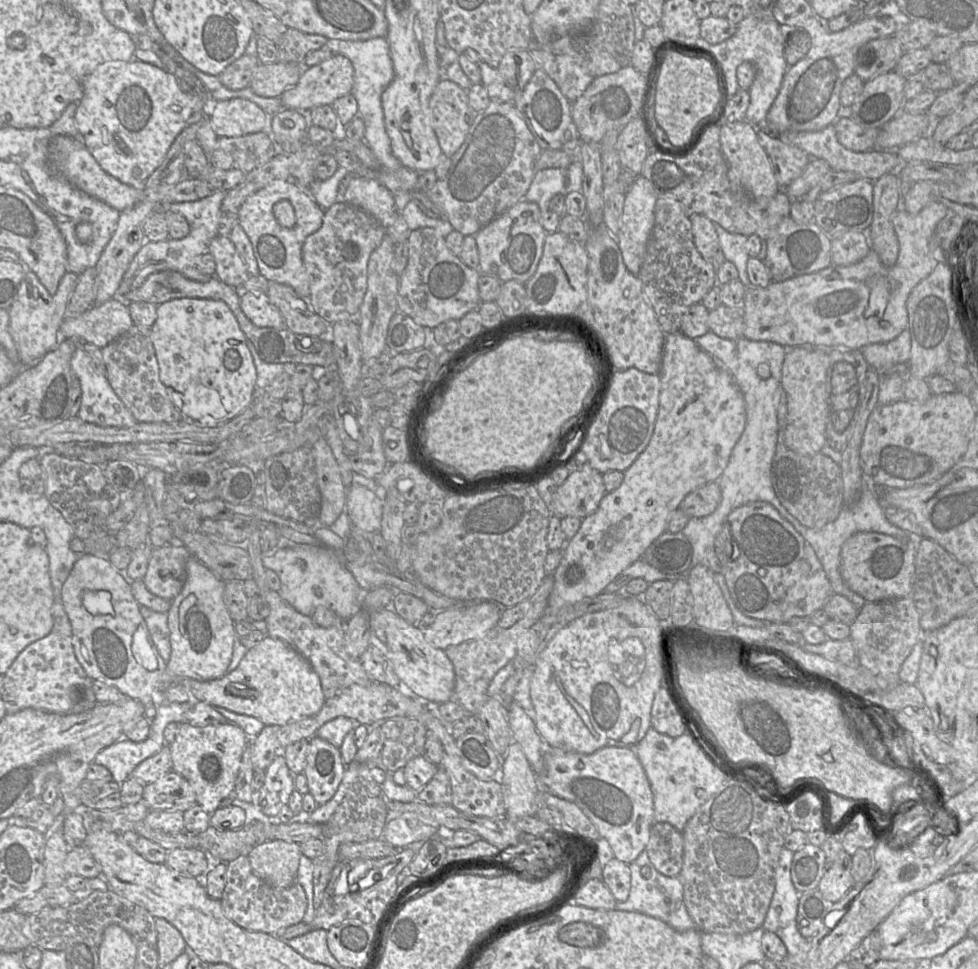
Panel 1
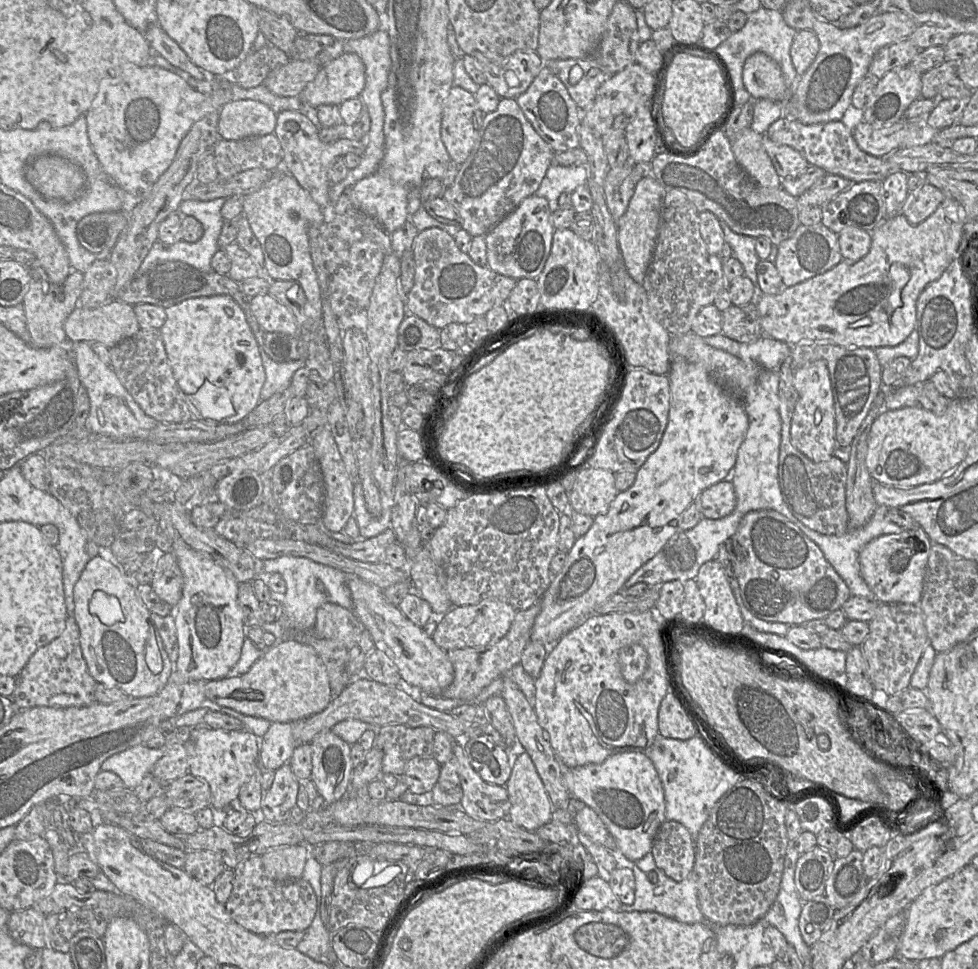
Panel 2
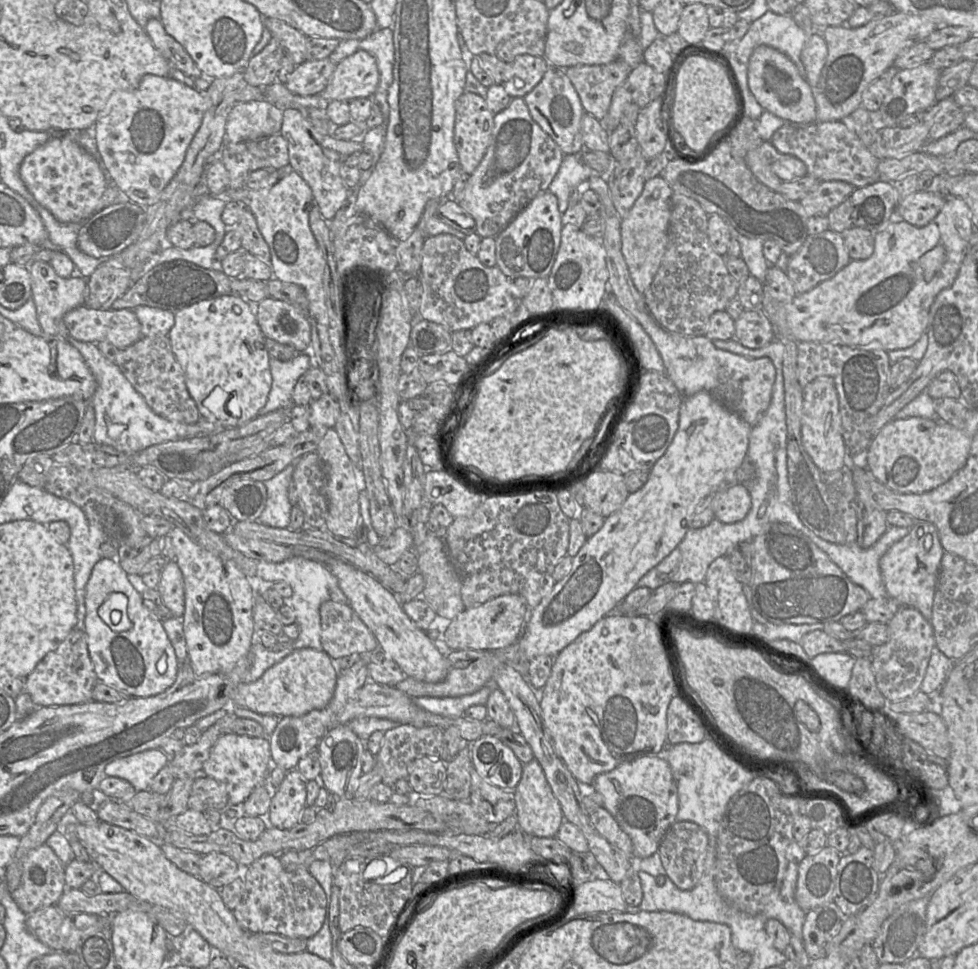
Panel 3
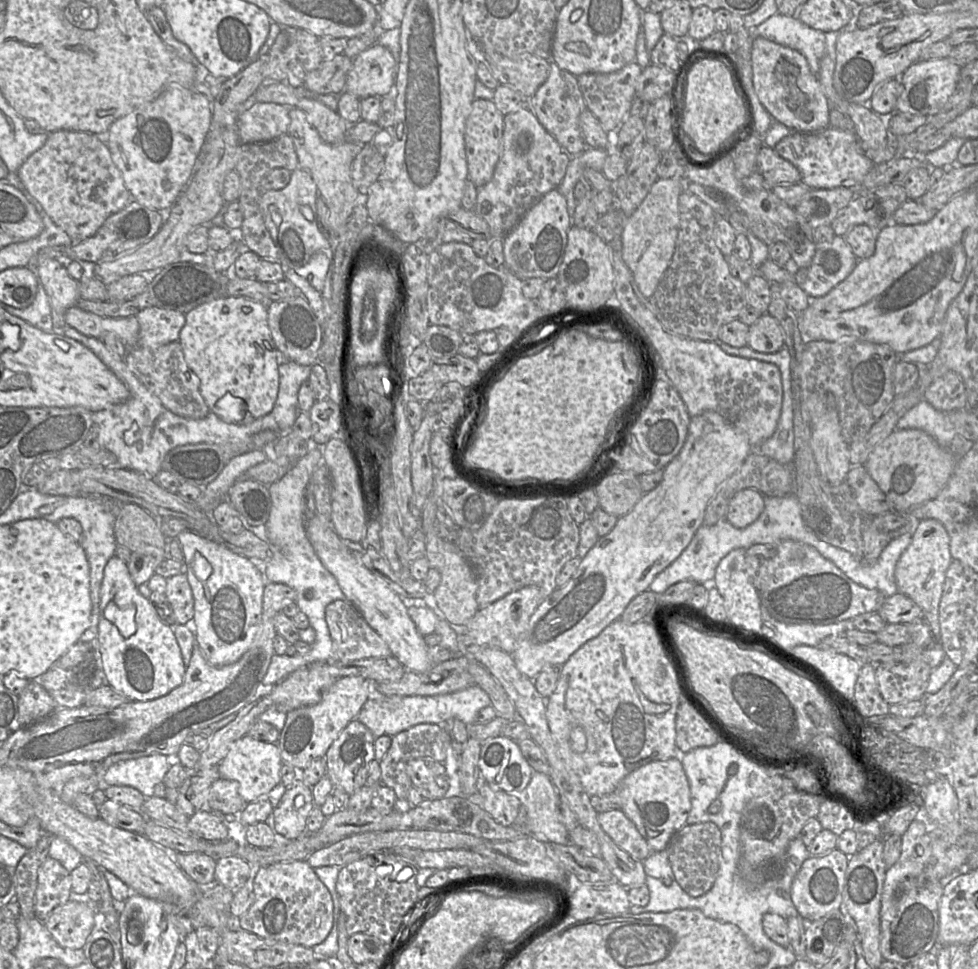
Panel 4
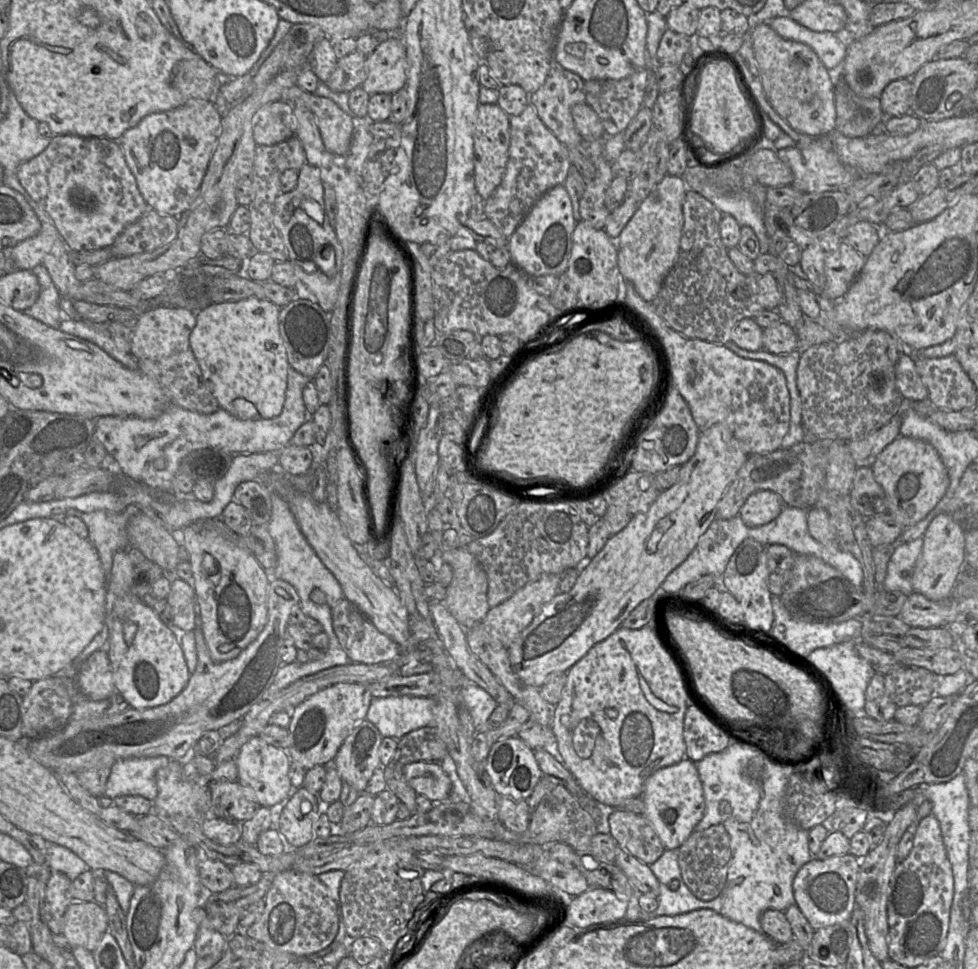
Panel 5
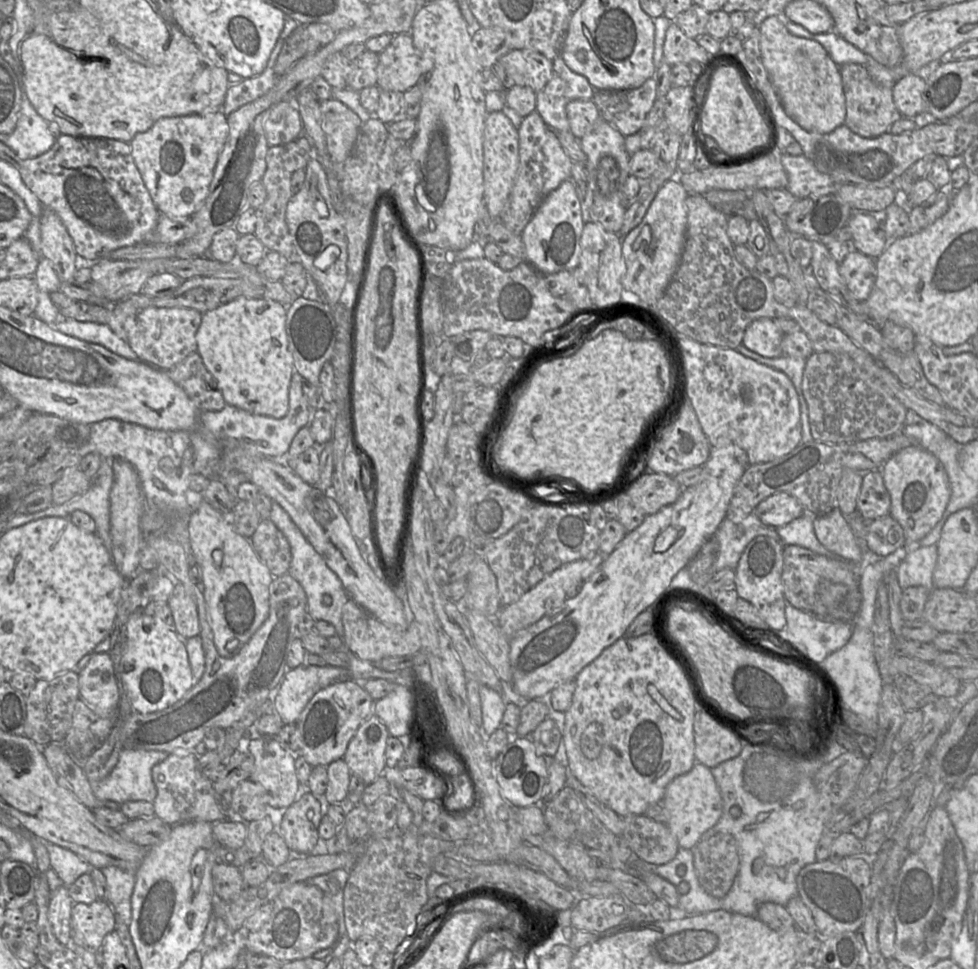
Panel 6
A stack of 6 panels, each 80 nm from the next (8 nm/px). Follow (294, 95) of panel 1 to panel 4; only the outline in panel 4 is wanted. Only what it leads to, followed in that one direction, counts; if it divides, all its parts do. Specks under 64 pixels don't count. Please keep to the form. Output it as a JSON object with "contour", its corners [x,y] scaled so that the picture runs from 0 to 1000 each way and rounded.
{"contour":[[[382,45],[360,62],[353,95],[370,102],[378,99],[393,100],[404,94],[406,63],[400,54]]]}

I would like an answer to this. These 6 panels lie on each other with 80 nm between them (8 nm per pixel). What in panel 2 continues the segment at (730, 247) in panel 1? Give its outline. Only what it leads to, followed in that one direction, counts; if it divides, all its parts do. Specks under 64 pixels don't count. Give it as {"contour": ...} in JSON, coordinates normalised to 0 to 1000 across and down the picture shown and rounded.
{"contour":[[[736,227],[736,232],[740,240],[741,250],[748,256],[749,265],[757,269],[761,277],[762,285],[769,290],[773,300],[776,300],[773,275],[777,267],[772,258],[772,246],[754,241],[738,227]]]}

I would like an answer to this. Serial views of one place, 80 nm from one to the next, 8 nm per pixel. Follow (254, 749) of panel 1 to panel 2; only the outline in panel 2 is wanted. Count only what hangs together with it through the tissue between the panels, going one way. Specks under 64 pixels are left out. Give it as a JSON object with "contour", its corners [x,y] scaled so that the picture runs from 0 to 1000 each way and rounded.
{"contour":[[[277,746],[272,757],[266,763],[266,788],[275,795],[283,795],[296,787],[303,766],[299,759],[300,746]]]}

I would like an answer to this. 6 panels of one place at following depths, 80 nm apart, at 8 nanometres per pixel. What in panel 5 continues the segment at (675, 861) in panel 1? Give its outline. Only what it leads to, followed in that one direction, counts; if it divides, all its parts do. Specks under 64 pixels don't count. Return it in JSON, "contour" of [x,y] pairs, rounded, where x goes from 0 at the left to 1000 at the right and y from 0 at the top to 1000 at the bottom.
{"contour":[[[729,851],[720,857],[711,856],[703,866],[692,876],[693,893],[697,908],[704,918],[716,929],[726,930],[738,921],[748,884],[746,863],[738,851]]]}

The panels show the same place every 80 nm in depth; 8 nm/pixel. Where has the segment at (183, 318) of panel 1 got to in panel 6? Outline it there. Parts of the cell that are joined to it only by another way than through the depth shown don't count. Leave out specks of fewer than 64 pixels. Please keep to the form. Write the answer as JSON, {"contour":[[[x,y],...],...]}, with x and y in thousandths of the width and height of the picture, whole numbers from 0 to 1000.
{"contour":[[[243,307],[209,322],[200,344],[201,364],[223,394],[230,416],[259,427],[288,431],[296,421],[296,399],[302,383],[292,344],[293,316],[271,307]]]}

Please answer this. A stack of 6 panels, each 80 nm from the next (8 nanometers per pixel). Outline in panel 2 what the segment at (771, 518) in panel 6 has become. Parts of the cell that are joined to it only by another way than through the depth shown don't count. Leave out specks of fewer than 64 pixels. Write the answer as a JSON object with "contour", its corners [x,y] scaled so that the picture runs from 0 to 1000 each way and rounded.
{"contour":[[[736,496],[721,505],[714,513],[716,526],[723,536],[746,531],[753,521],[751,503],[746,496]]]}

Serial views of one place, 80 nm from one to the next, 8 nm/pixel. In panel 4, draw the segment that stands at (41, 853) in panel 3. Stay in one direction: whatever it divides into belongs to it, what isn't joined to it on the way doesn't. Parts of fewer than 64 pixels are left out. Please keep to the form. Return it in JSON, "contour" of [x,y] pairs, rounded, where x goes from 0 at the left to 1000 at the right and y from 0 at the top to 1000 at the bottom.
{"contour":[[[49,883],[39,897],[35,942],[45,950],[52,940],[74,927],[72,900],[58,888]]]}

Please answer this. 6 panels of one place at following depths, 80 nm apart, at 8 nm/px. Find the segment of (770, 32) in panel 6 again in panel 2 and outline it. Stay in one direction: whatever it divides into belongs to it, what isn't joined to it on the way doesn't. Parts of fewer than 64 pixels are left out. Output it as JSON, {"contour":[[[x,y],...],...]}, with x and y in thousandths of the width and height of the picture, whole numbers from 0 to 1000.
{"contour":[[[779,54],[763,61],[759,82],[771,103],[783,101],[801,107],[809,101],[809,92],[804,88],[798,68]]]}

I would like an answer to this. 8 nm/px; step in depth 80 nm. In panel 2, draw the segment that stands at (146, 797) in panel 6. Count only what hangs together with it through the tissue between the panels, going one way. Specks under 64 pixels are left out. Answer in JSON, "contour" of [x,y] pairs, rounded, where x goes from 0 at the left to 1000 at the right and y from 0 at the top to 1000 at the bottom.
{"contour":[[[140,769],[109,782],[104,787],[103,795],[118,798],[131,814],[137,814],[154,798],[170,774],[170,769],[163,772]]]}

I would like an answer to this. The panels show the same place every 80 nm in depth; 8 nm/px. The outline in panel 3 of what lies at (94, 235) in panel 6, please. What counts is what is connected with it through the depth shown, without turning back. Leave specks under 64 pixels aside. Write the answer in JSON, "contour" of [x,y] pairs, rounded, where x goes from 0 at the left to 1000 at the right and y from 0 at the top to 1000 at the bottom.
{"contour":[[[56,136],[50,146],[25,163],[19,180],[36,206],[62,230],[83,230],[107,215],[105,199],[109,191],[108,184],[98,163],[78,146],[77,136]]]}

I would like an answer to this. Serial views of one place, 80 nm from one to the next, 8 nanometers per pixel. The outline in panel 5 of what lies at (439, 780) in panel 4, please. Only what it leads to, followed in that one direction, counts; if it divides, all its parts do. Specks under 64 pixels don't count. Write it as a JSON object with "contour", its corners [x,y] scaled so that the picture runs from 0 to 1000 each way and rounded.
{"contour":[[[428,785],[413,791],[413,802],[426,820],[435,821],[442,829],[450,829],[456,826],[461,816],[461,805],[452,791],[447,786]]]}

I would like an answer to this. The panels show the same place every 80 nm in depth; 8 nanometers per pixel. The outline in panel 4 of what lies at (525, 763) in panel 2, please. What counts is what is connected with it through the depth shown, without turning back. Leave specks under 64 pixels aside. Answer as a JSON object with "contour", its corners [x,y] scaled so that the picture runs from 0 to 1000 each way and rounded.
{"contour":[[[546,796],[540,811],[530,822],[538,835],[537,854],[541,862],[556,870],[584,871],[575,848],[573,822],[560,801]]]}

